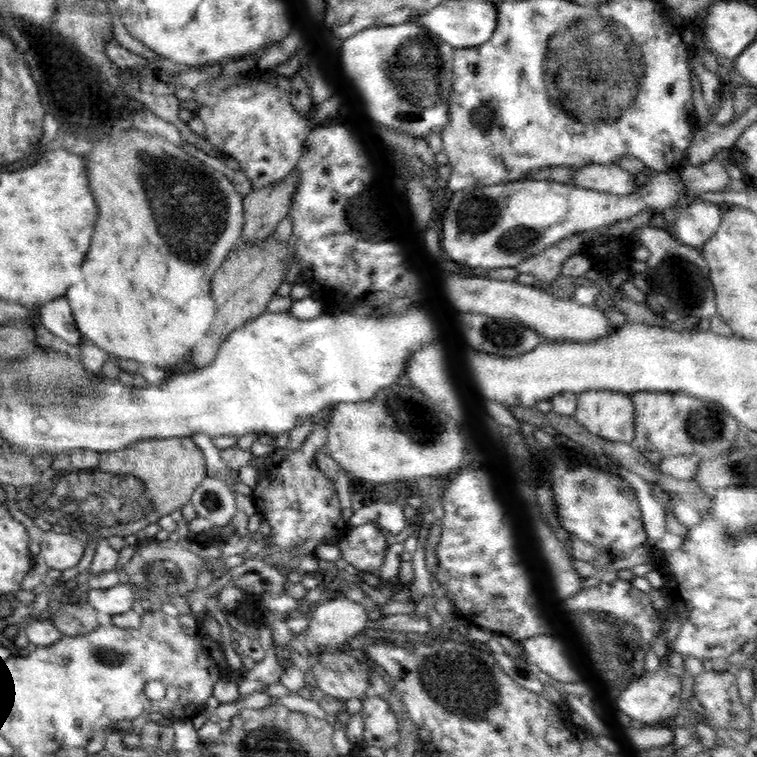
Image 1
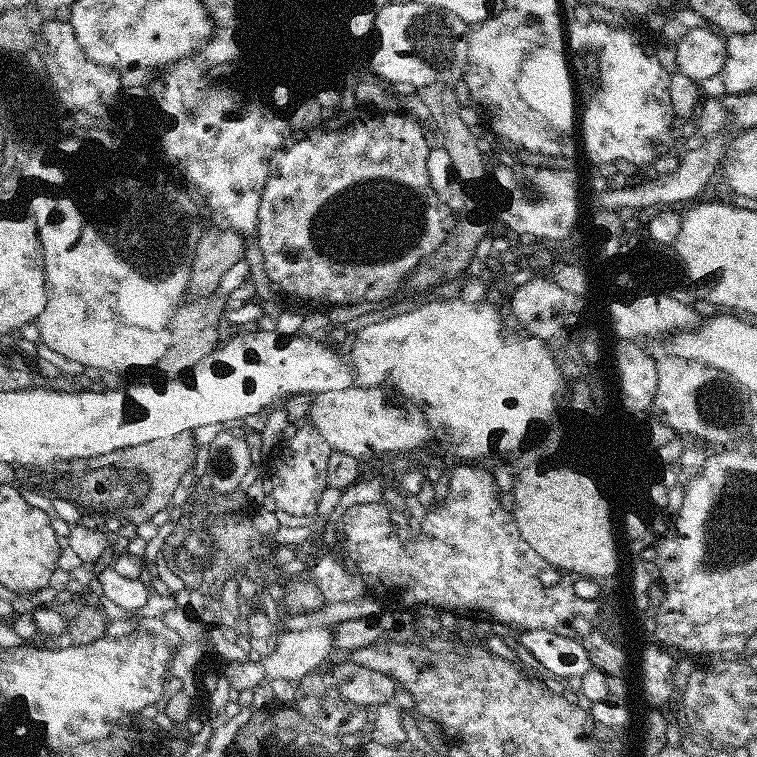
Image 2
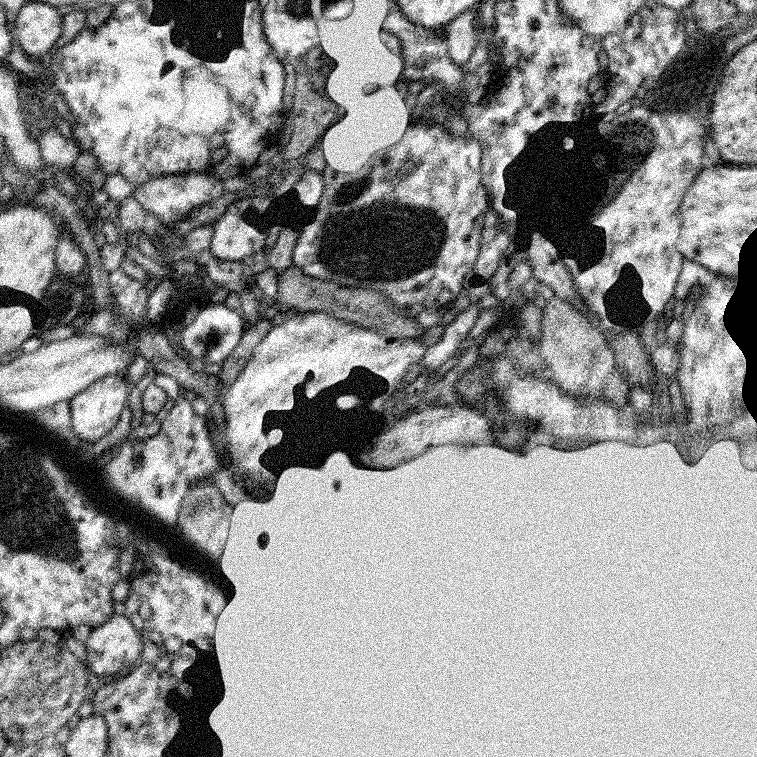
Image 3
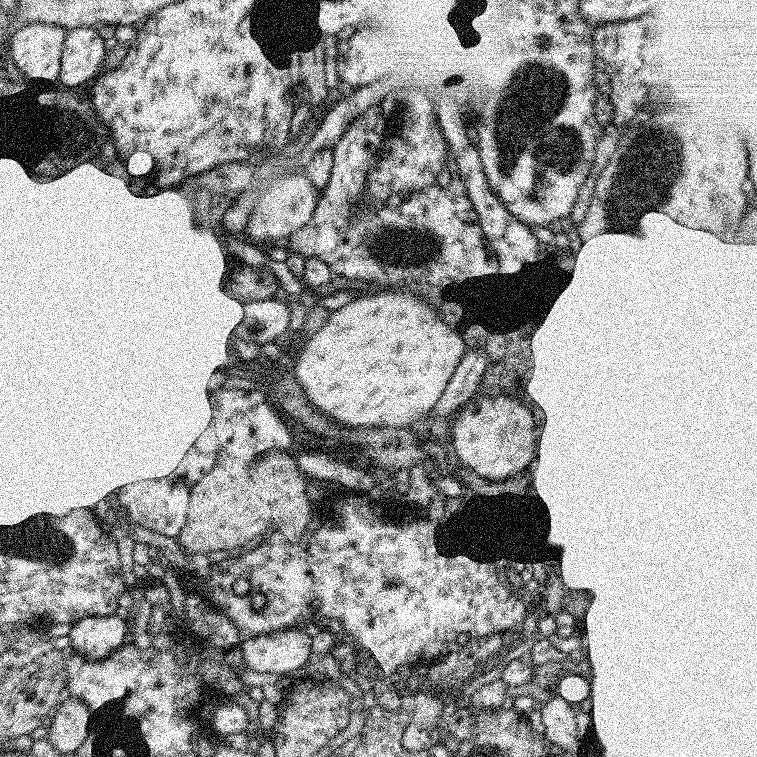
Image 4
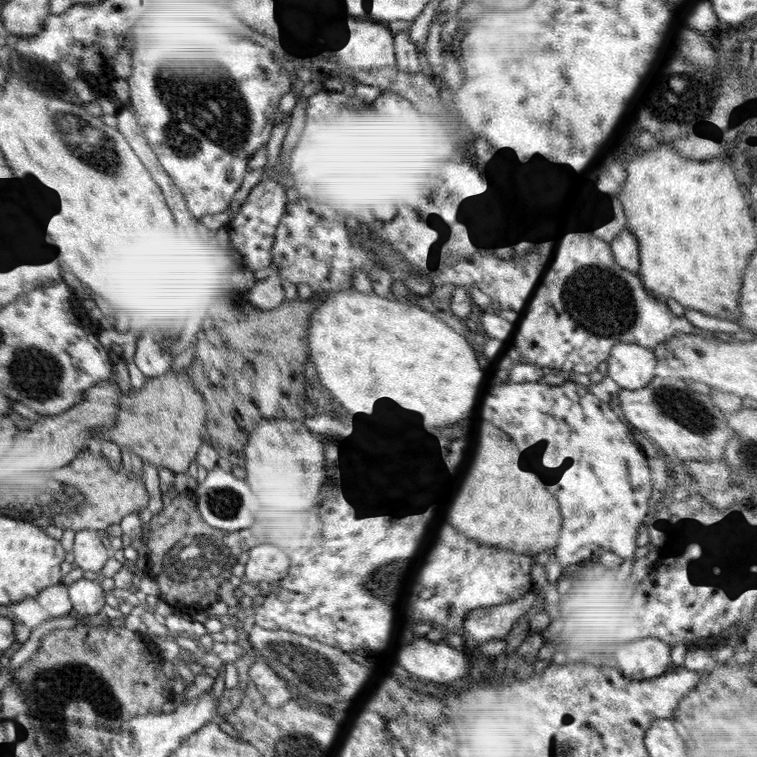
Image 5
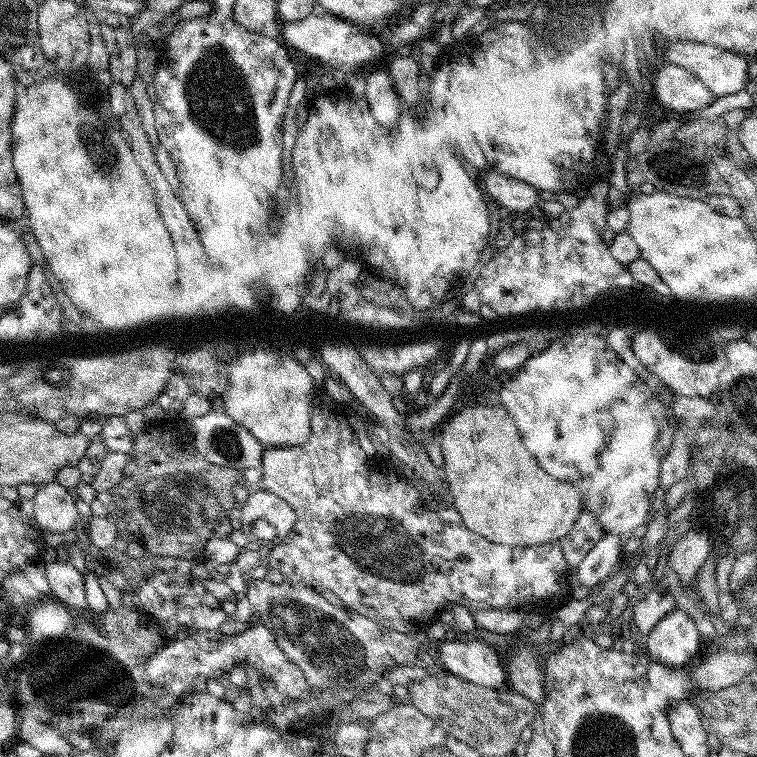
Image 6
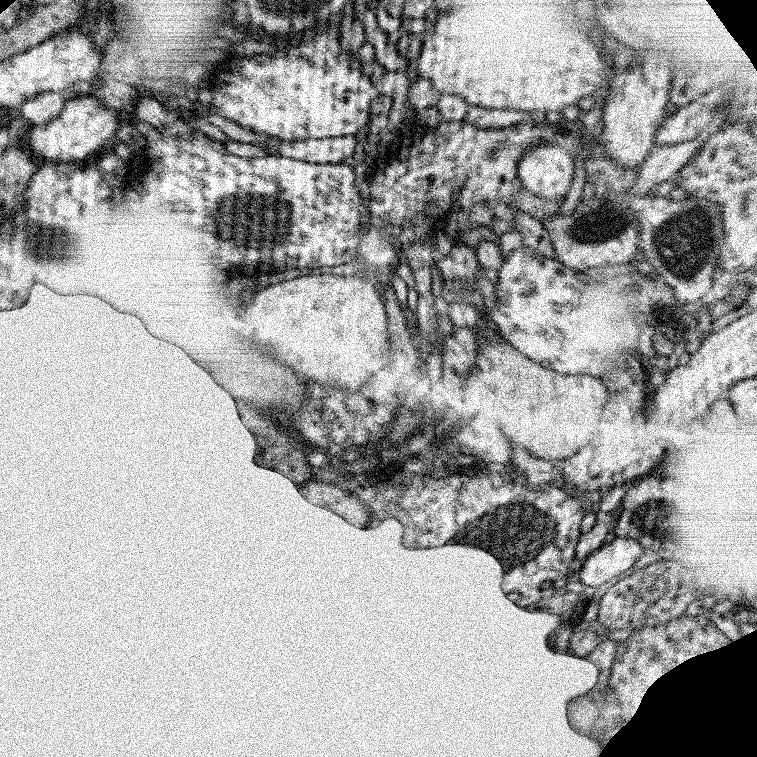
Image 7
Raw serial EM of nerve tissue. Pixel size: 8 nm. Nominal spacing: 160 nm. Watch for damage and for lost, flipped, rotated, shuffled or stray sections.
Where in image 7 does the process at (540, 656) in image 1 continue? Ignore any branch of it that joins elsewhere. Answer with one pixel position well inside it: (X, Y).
(607, 562)

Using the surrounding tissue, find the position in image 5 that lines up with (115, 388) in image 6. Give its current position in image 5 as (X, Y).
(149, 446)

